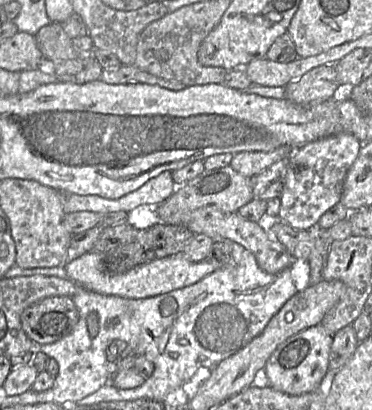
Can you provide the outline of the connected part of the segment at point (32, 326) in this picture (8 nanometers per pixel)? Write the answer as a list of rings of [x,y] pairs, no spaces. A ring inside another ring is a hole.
[[[51,296],[39,300],[21,315],[22,328],[36,346],[63,339],[73,331],[78,320],[78,309],[68,296]]]

